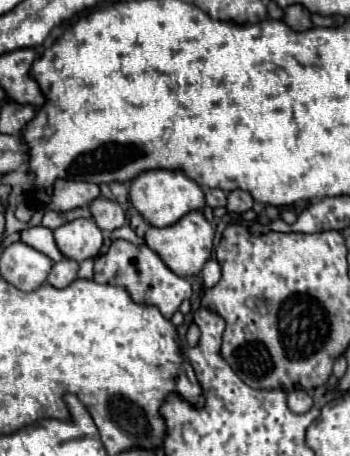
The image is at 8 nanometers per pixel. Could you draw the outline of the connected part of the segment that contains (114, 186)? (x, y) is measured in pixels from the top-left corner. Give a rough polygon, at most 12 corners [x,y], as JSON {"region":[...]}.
{"region":[[102,183],[102,197],[128,203],[128,187]]}

